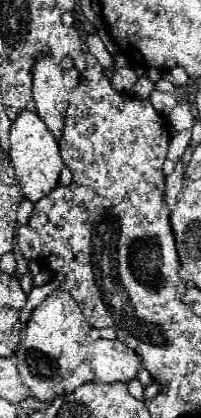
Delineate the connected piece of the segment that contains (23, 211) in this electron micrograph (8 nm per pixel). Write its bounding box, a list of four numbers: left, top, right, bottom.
[18,199,34,225]

